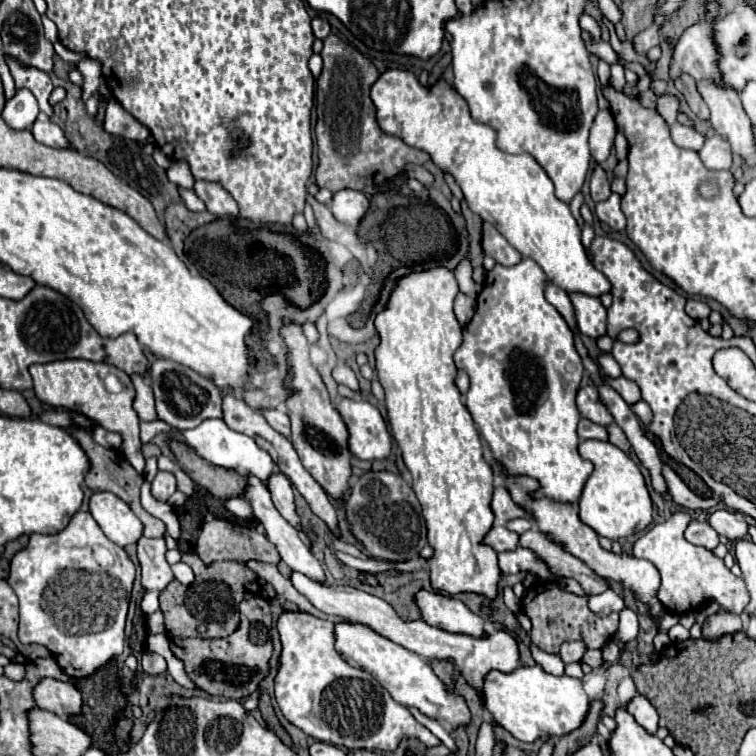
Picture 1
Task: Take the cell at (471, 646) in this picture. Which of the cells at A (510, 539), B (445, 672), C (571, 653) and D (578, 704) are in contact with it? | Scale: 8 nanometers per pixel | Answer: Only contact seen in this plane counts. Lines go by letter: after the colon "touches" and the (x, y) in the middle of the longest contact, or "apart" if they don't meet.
A: apart
B: touches (448, 660)
C: apart
D: touches (489, 672)

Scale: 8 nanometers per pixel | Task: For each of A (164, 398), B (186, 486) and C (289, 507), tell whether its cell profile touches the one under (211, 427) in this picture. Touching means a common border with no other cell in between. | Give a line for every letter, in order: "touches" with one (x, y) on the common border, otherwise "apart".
A: touches (200, 423)
B: apart
C: touches (268, 479)

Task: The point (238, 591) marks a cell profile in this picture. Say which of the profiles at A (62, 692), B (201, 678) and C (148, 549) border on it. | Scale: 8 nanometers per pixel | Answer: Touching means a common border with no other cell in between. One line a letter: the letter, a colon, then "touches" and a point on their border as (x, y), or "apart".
A: apart
B: touches (211, 638)
C: touches (162, 591)

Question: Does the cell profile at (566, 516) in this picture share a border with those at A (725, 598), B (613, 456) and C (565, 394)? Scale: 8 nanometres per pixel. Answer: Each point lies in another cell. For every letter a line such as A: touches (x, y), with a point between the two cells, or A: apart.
A: touches (659, 577)
B: touches (586, 523)
C: touches (537, 489)

